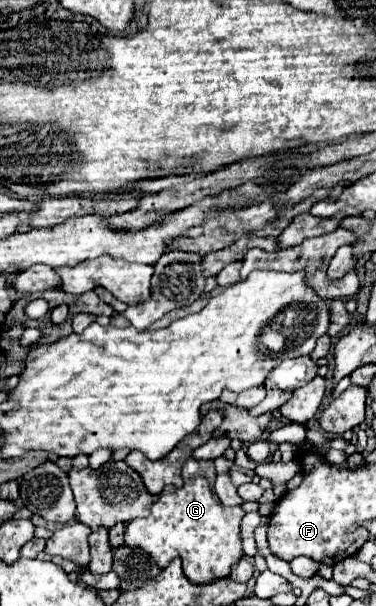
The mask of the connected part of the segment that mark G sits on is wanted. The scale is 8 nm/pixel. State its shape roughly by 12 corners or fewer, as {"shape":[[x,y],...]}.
{"shape":[[188,459],[126,545],[210,583],[242,557],[240,507],[214,499],[214,463]]}

